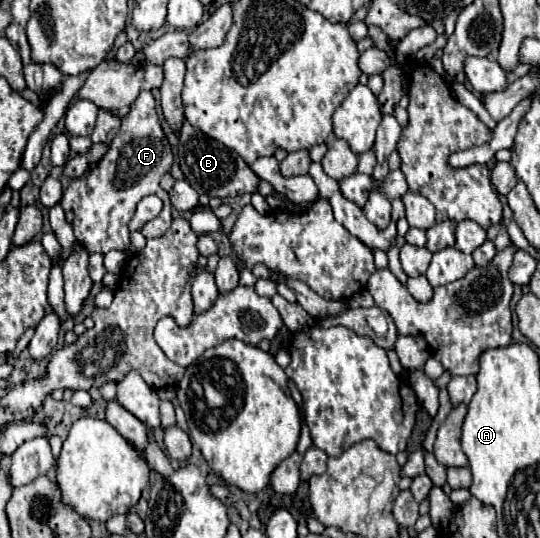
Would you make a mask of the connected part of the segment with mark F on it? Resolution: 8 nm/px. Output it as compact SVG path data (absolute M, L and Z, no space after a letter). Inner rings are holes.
M140 91L136 101L130 105L130 111L122 119L122 127L112 139L108 153L102 157L100 165L92 167L78 179L72 179L60 205L64 211L74 213L74 235L82 247L92 253L106 253L110 249L128 251L130 247L130 231L128 221L136 211L136 203L144 195L158 195L163 201L160 214L146 223L141 232L146 239L162 236L172 223L172 205L166 191L160 187L160 179L170 171L172 151L164 137L164 131L158 123L156 101L150 91Z

